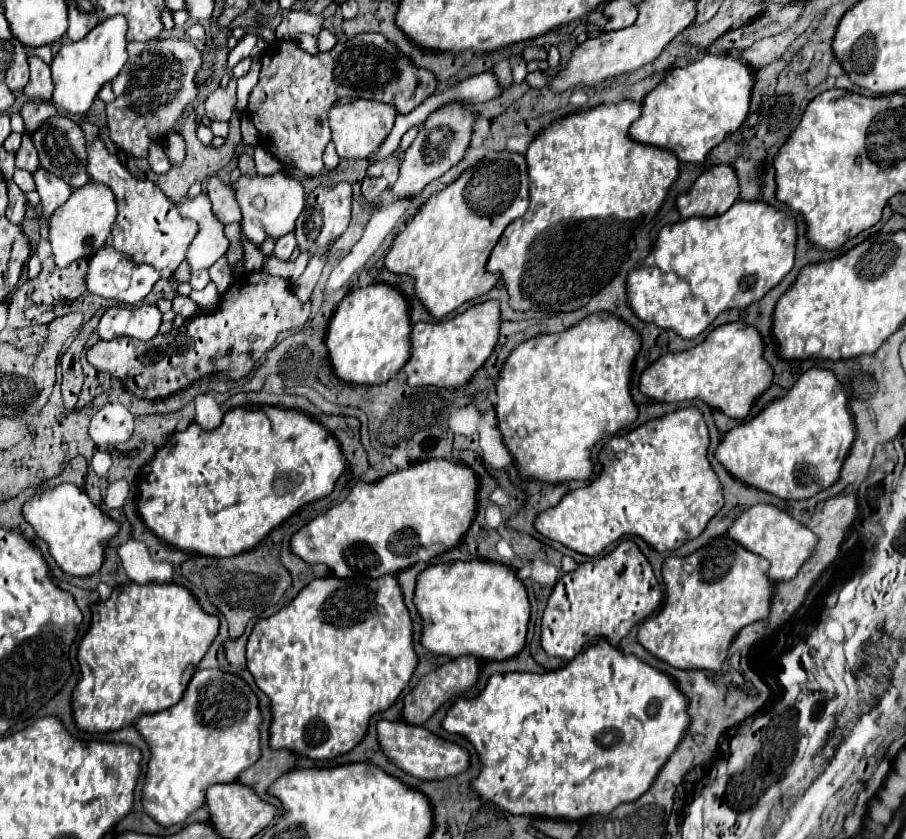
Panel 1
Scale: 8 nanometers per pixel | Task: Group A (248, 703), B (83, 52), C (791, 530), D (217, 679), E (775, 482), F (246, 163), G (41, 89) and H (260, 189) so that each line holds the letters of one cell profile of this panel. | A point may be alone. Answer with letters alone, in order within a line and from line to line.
A D
B
C
E
F
G
H

